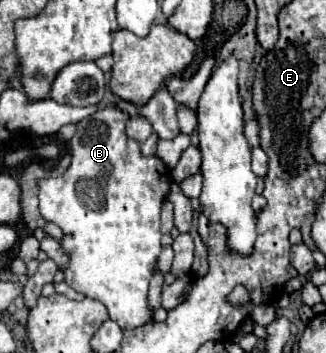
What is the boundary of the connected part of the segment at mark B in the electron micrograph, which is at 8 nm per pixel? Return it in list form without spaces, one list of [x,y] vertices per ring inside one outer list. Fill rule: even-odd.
[[[110,106],[110,108],[98,108],[92,116],[84,118],[84,122],[80,122],[76,128],[76,134],[72,136],[70,140],[70,152],[72,152],[72,164],[68,166],[68,170],[60,176],[60,178],[48,178],[48,180],[42,180],[40,182],[40,214],[48,220],[48,222],[54,222],[62,228],[64,232],[64,238],[62,238],[62,248],[66,250],[66,256],[68,256],[68,266],[66,266],[66,272],[64,272],[64,282],[68,286],[72,286],[76,292],[82,292],[86,294],[88,298],[94,298],[94,300],[100,300],[108,312],[110,312],[110,318],[114,322],[120,324],[120,328],[136,328],[136,326],[142,326],[146,322],[152,322],[154,320],[154,310],[148,306],[148,284],[150,284],[150,278],[154,274],[154,268],[156,268],[156,258],[162,250],[162,244],[160,244],[160,208],[162,208],[162,202],[166,200],[168,196],[168,190],[170,190],[170,184],[172,184],[172,178],[170,178],[170,170],[168,166],[156,158],[156,156],[144,156],[140,154],[140,142],[132,140],[126,136],[126,122],[130,120],[130,114],[124,112],[122,108],[118,106]]]

